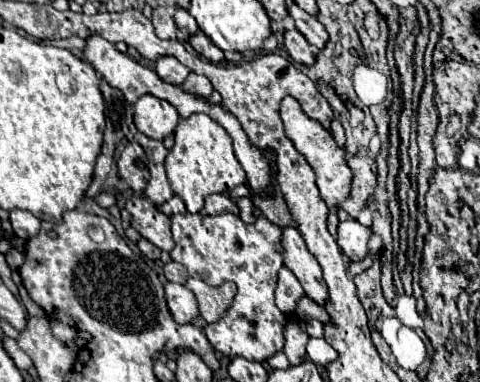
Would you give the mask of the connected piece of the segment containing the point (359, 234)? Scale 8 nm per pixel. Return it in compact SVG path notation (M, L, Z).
M355 219L341 221L337 227L337 245L339 249L351 259L351 261L361 261L367 255L367 243L371 239L371 231L357 223Z

